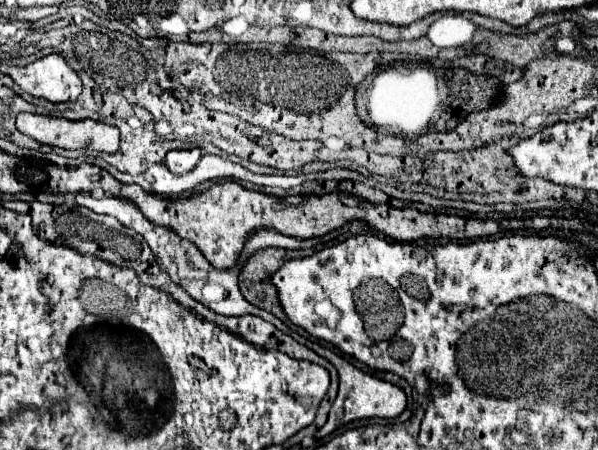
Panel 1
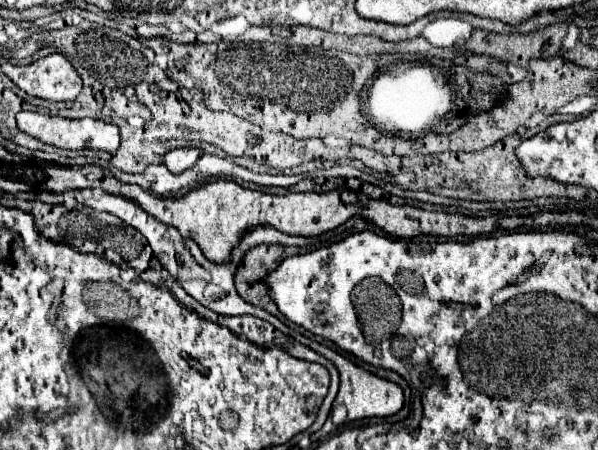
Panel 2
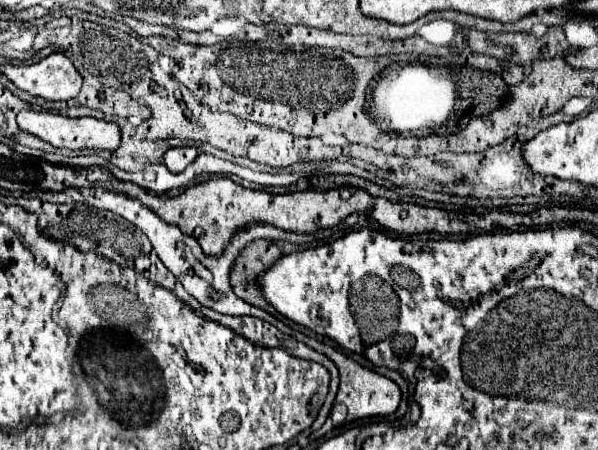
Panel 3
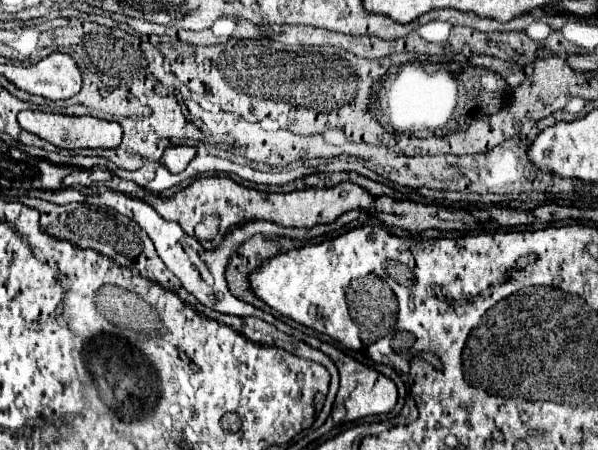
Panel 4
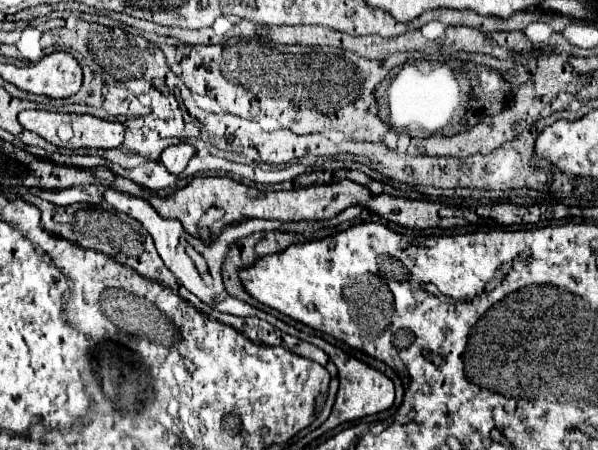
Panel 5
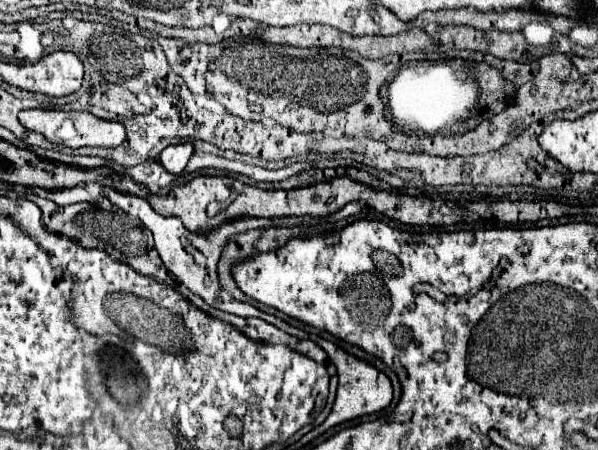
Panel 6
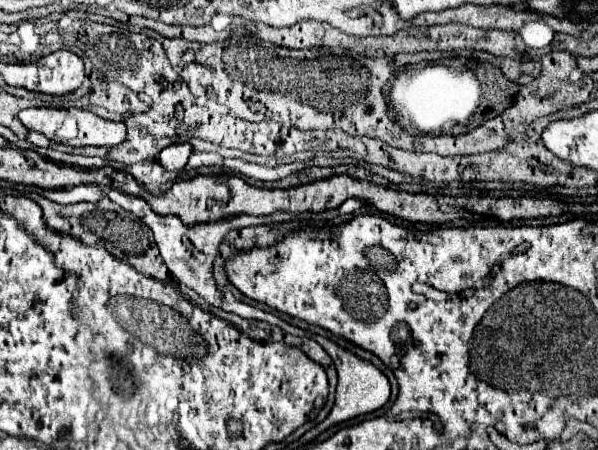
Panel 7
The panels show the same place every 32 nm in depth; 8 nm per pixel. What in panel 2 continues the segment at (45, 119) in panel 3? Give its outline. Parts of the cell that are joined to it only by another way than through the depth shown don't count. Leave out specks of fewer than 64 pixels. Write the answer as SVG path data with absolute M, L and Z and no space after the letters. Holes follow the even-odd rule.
M20 112L18 114L18 128L46 144L52 144L56 148L68 148L68 150L82 150L82 148L92 148L92 150L106 150L106 152L116 152L120 146L120 130L116 124L108 124L102 120L94 118L80 118L80 120L68 120L60 116L48 116L48 114L38 114L38 112Z

